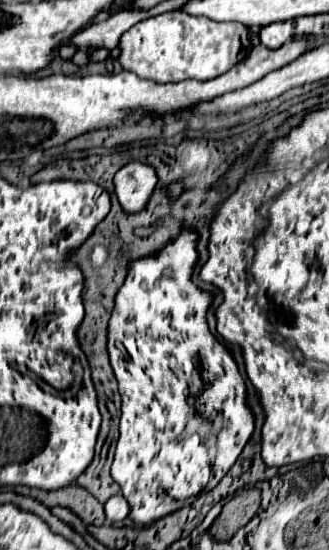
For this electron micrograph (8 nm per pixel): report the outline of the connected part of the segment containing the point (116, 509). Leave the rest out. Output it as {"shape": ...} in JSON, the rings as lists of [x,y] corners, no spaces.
{"shape":[[[119,493],[119,495],[113,495],[107,503],[105,503],[105,515],[107,515],[107,523],[117,523],[117,521],[123,521],[127,519],[131,513],[131,507],[129,503],[125,501],[125,497]]]}

